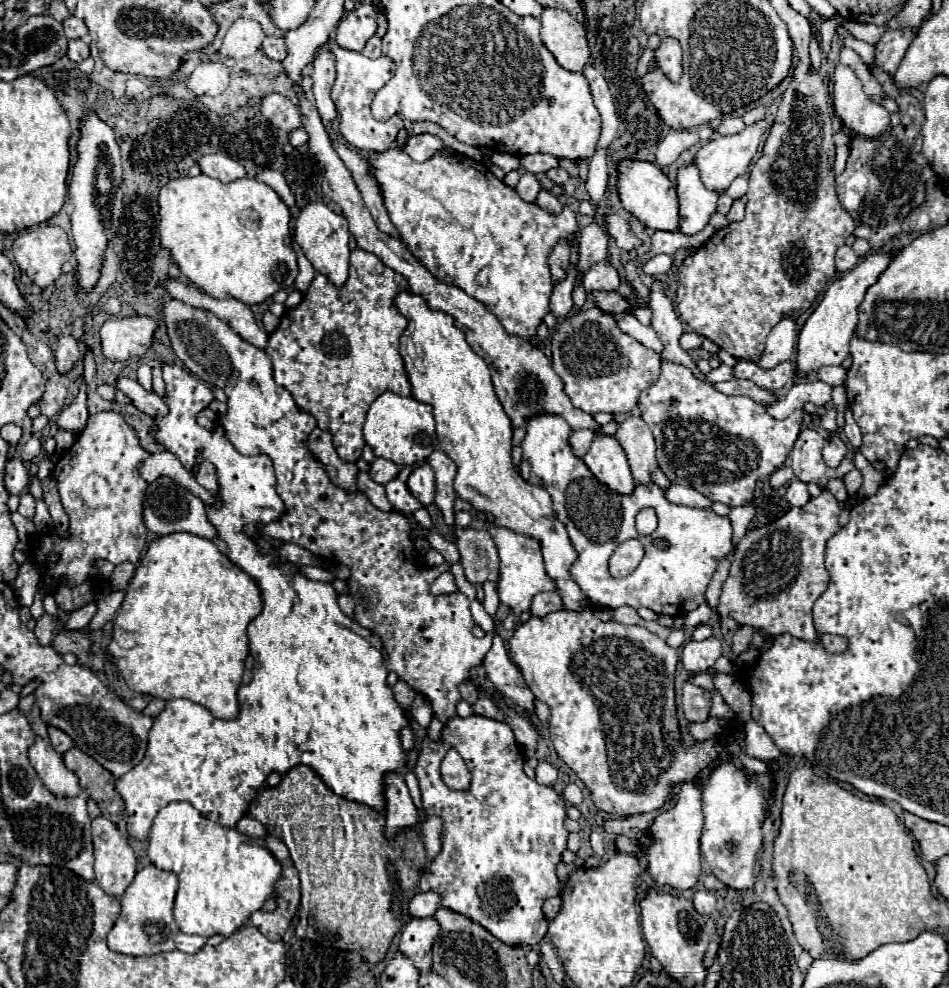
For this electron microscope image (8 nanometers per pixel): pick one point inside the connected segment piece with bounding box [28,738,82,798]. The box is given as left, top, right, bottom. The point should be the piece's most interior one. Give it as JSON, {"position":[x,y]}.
{"position":[60,781]}

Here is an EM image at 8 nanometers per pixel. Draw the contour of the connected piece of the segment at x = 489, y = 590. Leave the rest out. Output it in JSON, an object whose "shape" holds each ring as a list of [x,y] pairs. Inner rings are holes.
{"shape":[[[484,582],[482,588],[484,588],[484,602],[482,604],[484,604],[486,612],[494,616],[498,610],[498,604],[500,604],[498,592],[496,592],[496,582]]]}

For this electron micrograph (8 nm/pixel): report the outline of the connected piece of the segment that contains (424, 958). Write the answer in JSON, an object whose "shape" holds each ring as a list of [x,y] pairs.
{"shape":[[[414,918],[406,924],[402,938],[400,938],[400,952],[406,952],[410,960],[414,960],[414,966],[420,972],[432,970],[432,944],[436,942],[440,934],[440,924],[436,918]]]}

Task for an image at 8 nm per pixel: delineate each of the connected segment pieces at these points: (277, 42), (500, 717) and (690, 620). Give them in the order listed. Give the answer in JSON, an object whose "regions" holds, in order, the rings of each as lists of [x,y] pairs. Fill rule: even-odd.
{"regions":[[[[276,36],[264,38],[264,42],[262,42],[262,52],[264,52],[270,60],[284,60],[284,56],[286,56],[284,38],[276,38]]],[[[490,696],[478,698],[478,702],[472,708],[474,708],[474,714],[478,714],[478,716],[486,716],[486,718],[492,718],[492,720],[498,720],[498,722],[506,720],[506,714],[494,704],[494,700]]],[[[704,600],[696,610],[692,610],[692,612],[688,612],[688,614],[686,614],[686,626],[706,624],[706,622],[708,622],[708,618],[710,618],[710,614],[712,614],[712,608],[710,608],[710,606],[708,606],[708,602]]]]}

